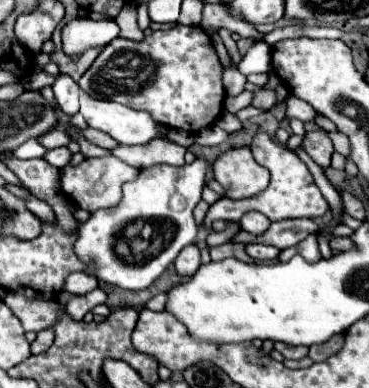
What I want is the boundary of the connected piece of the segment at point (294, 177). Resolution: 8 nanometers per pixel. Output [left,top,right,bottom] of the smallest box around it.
[203,131,329,229]

